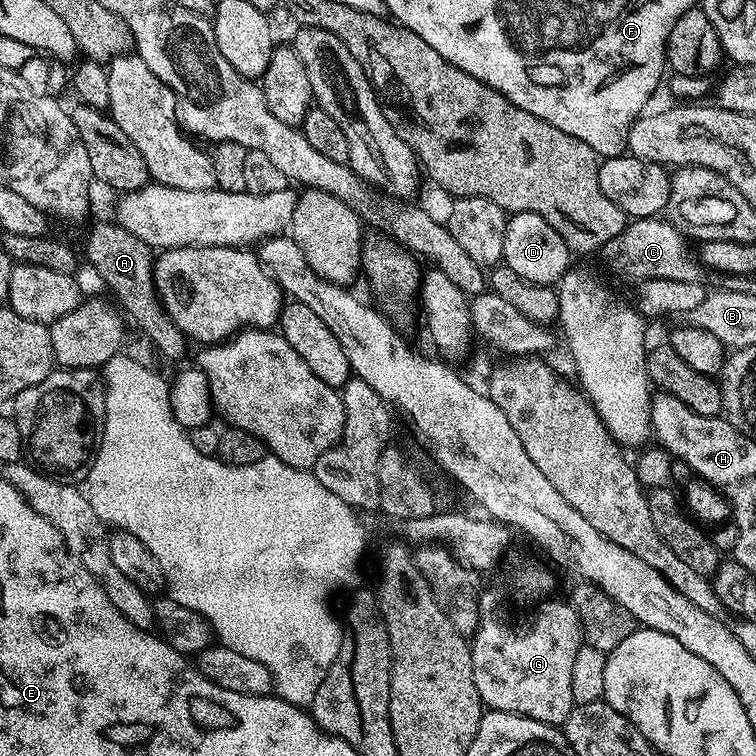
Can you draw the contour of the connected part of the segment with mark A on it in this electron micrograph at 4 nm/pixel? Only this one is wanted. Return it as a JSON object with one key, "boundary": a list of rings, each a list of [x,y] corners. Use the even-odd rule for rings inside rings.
{"boundary":[[[119,222],[111,223],[96,224],[88,232],[84,252],[88,255],[93,270],[100,275],[101,282],[116,295],[115,303],[122,309],[123,315],[129,321],[132,319],[144,331],[145,338],[166,359],[182,359],[186,338],[182,330],[178,330],[178,326],[174,326],[174,322],[164,313],[164,307],[156,297],[156,289],[152,283],[153,249],[146,242],[134,238],[134,234],[130,234],[130,230],[126,230]]]}

